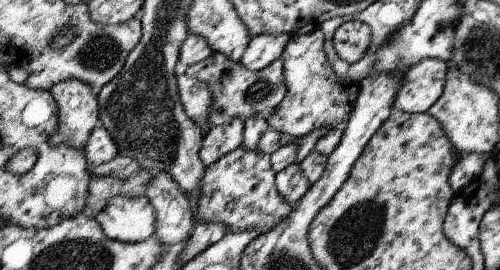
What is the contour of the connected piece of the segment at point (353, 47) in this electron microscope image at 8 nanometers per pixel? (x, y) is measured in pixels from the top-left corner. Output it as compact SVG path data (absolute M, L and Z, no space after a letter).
M351 19L339 26L334 36L334 43L342 60L349 63L358 62L370 55L371 28L361 20Z

